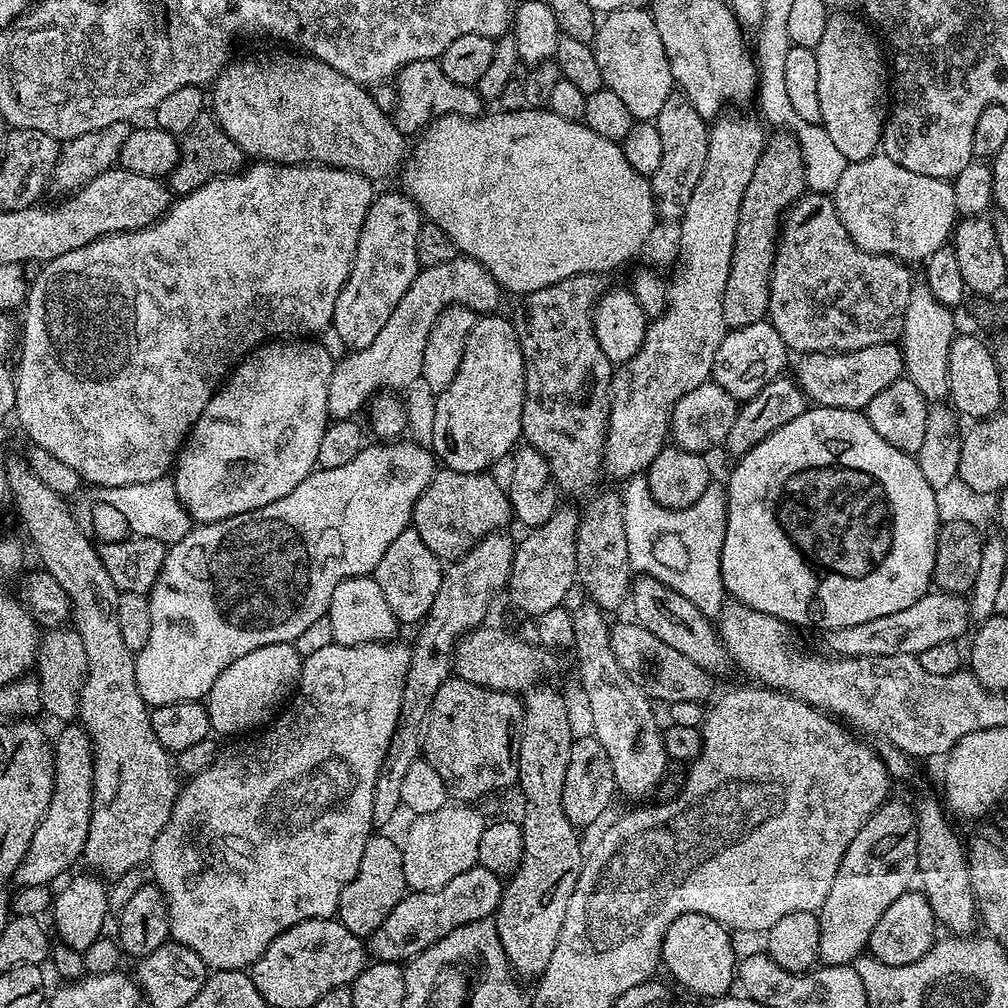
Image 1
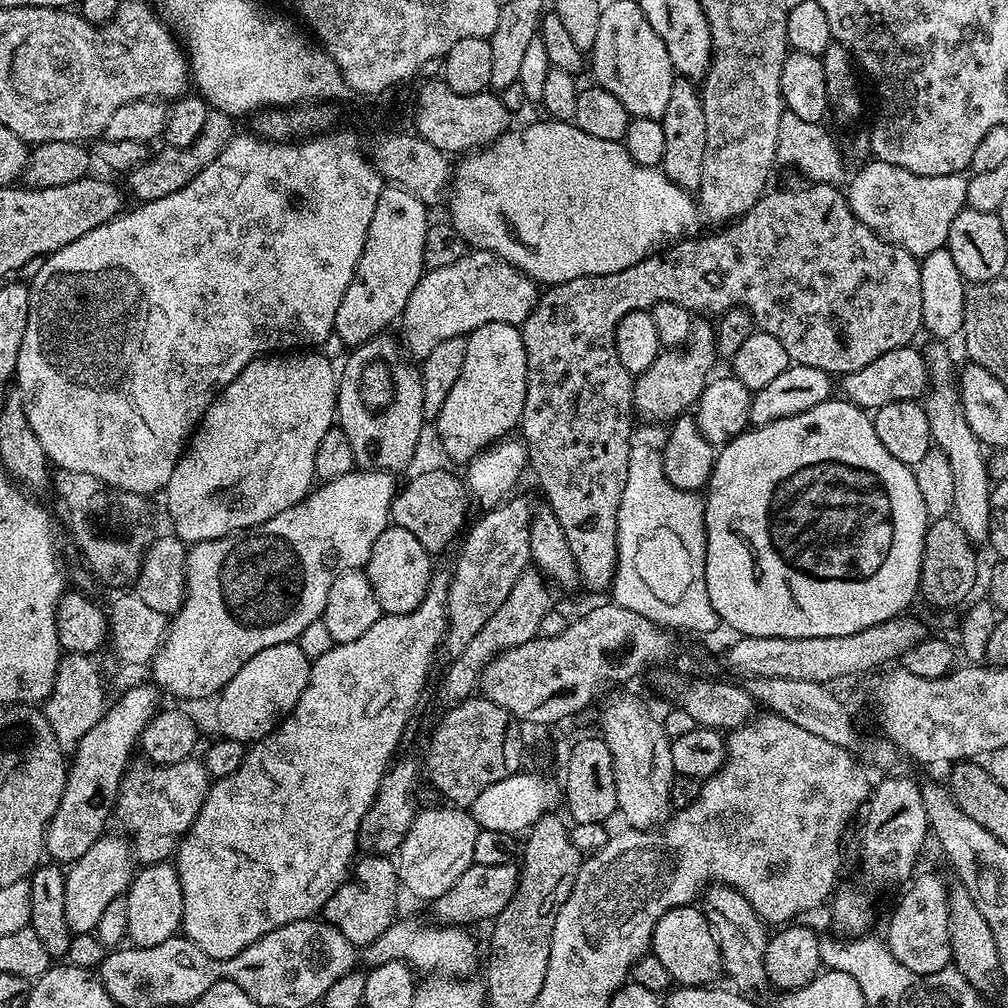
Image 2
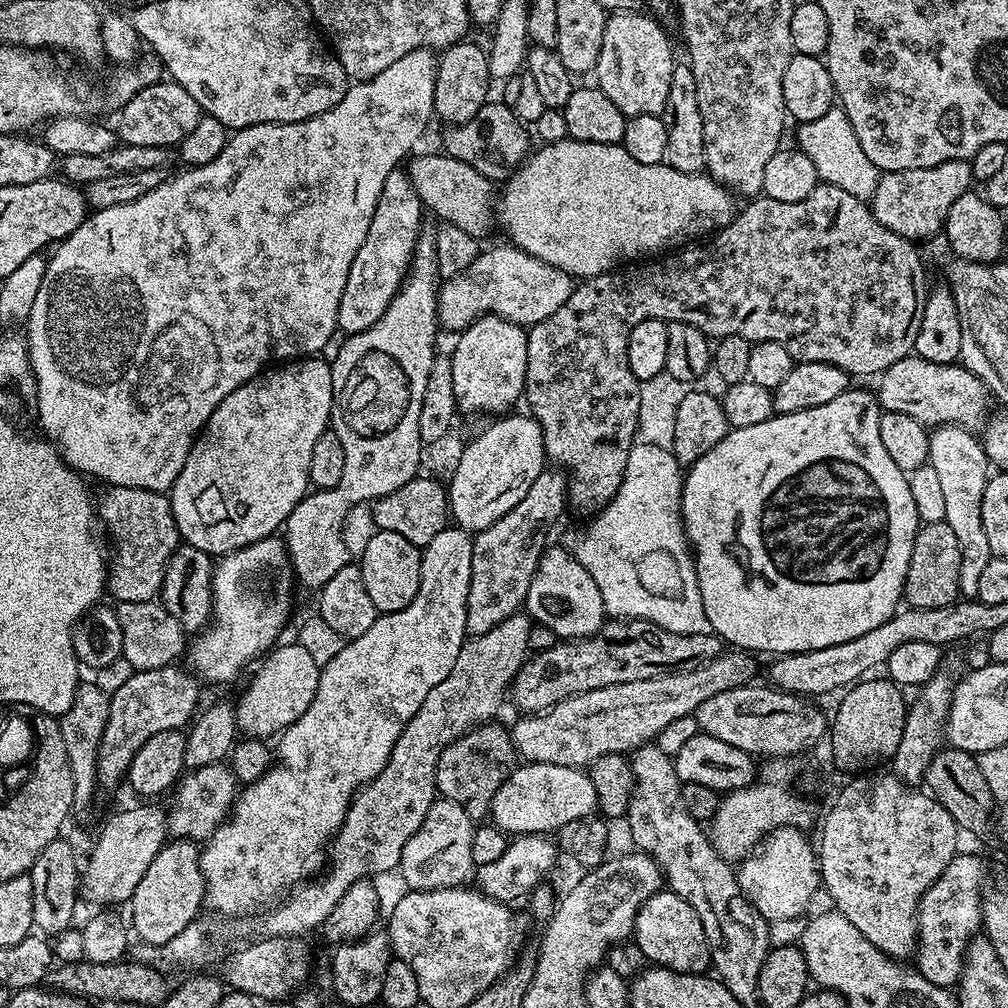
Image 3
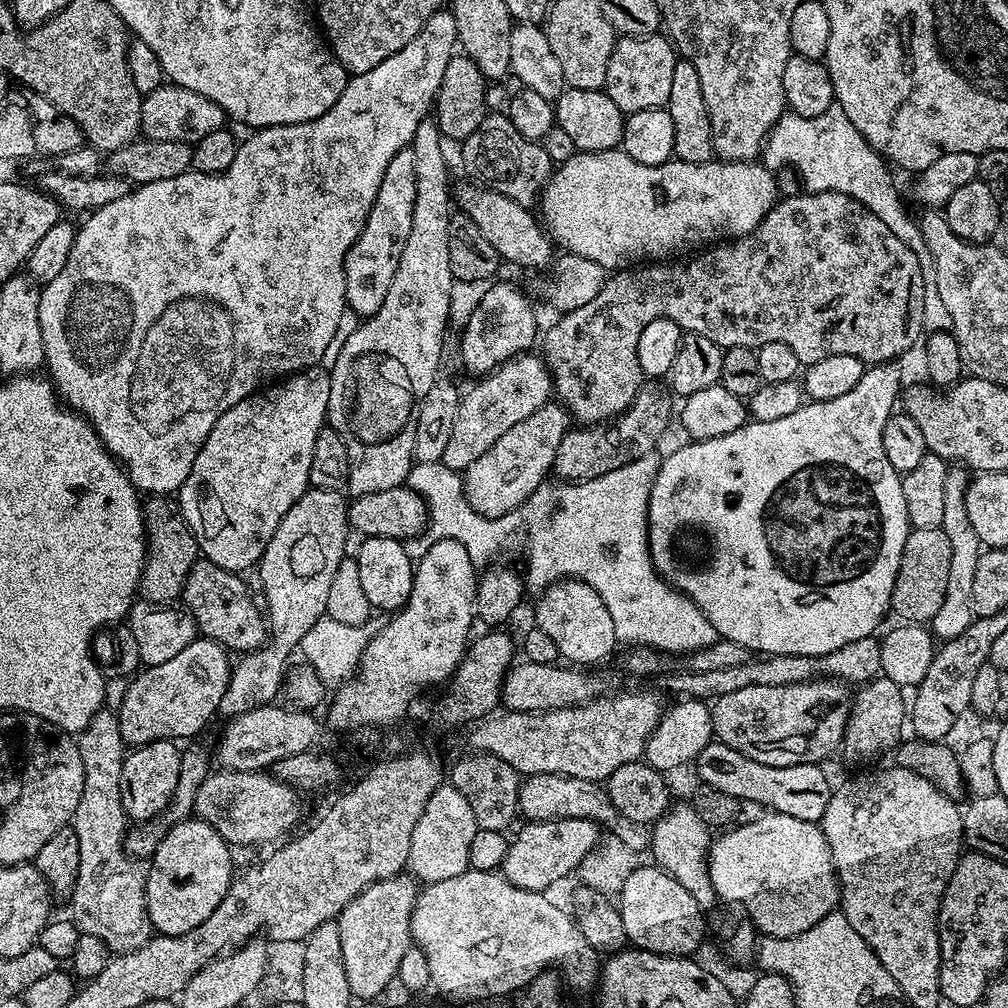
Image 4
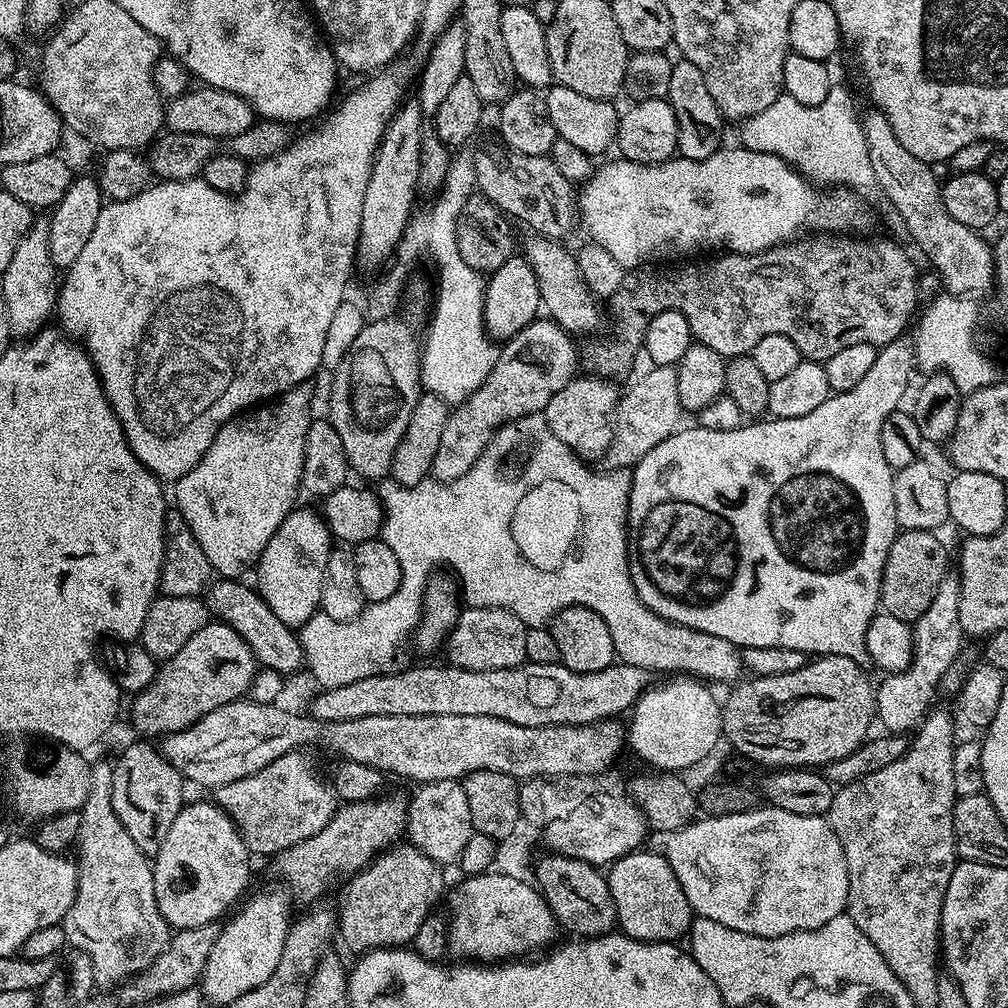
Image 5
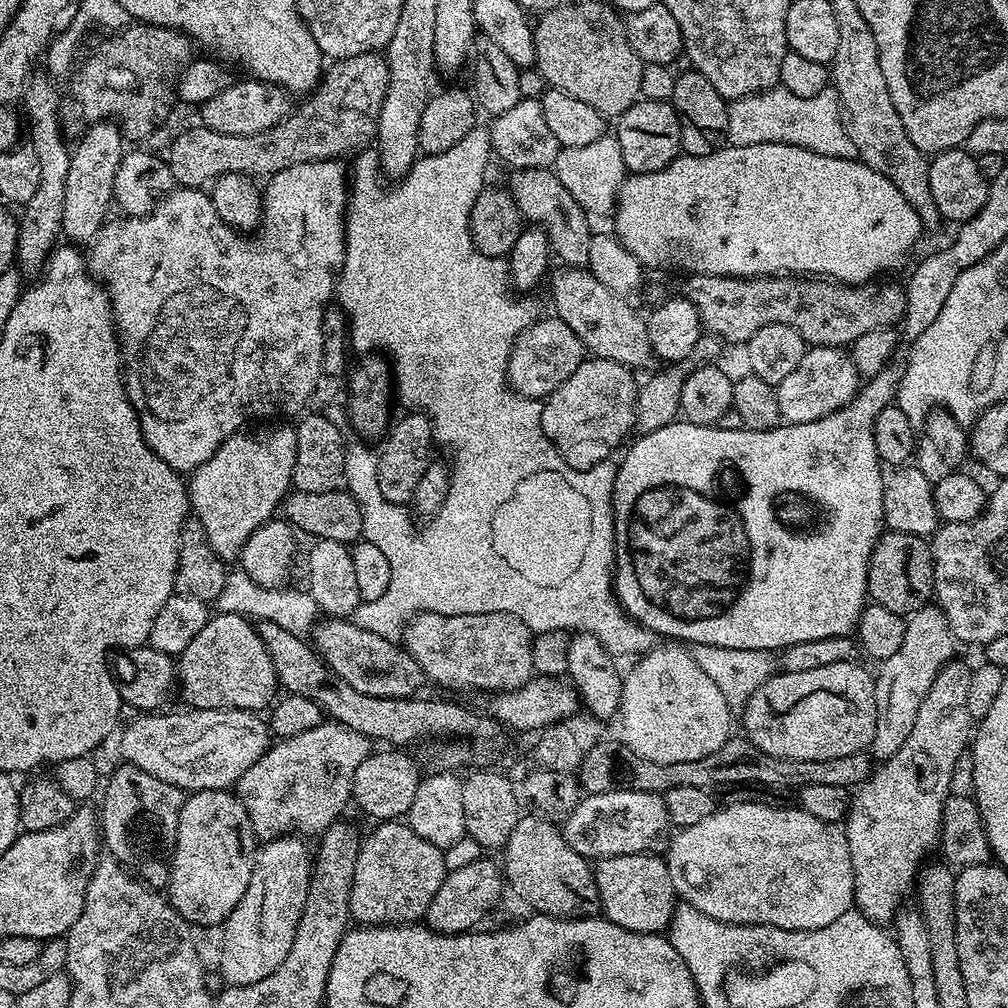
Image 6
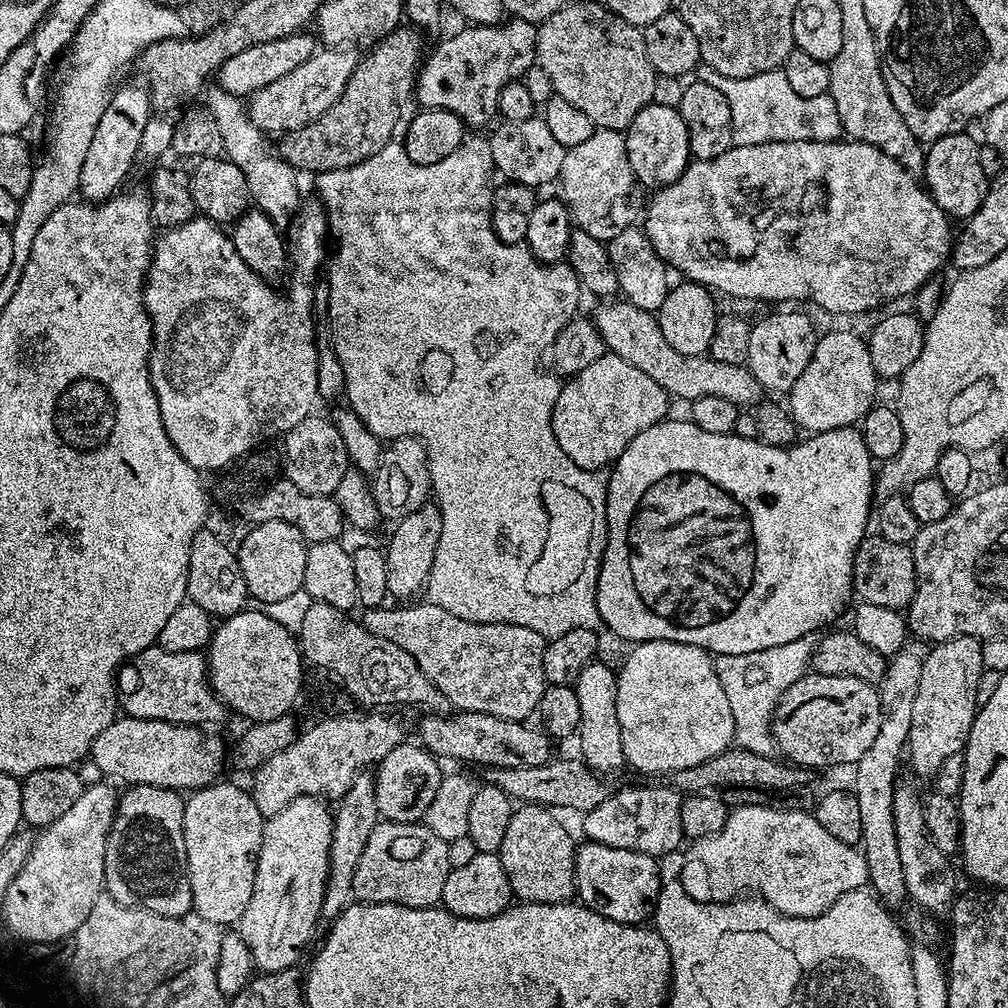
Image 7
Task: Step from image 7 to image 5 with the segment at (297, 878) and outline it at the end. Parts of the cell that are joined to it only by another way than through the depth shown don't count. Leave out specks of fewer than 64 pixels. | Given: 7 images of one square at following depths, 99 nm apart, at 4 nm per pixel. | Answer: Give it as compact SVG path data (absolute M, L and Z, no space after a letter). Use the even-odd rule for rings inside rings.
M283 891L281 892L260 892L252 897L249 895L231 913L232 921L221 927L206 958L204 973L198 981L199 991L205 1001L213 1000L216 1004L231 1006L234 998L242 998L242 994L262 986L262 982L266 982L266 978L274 974L274 966L278 966L282 958L282 946L286 946L290 923L290 900Z

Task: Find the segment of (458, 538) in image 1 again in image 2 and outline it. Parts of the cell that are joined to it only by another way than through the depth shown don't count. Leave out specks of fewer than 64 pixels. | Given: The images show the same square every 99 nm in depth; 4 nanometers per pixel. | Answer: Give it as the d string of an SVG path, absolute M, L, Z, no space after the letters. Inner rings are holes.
M432 468L429 472L414 477L405 488L403 485L397 491L396 497L392 499L391 523L410 530L410 534L414 534L414 538L418 538L418 542L422 542L428 552L439 554L446 551L452 543L455 545L465 531L469 523L468 504L470 505L470 493L465 481L461 477L459 480L454 473L447 472L444 468Z

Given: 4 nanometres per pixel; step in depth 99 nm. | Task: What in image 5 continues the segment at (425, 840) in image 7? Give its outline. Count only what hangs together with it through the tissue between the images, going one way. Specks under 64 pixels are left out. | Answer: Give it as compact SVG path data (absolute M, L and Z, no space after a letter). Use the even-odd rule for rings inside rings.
M397 842L392 845L391 848L385 848L379 856L370 861L364 868L361 868L359 872L355 873L347 881L348 889L344 892L344 901L338 904L338 936L339 939L344 939L344 944L349 948L350 951L356 952L355 954L363 954L371 952L374 948L394 948L397 946L408 946L411 945L414 934L418 934L418 926L422 926L422 922L429 914L433 911L432 908L436 903L441 903L442 897L445 895L446 887L444 888L444 876L442 873L441 865L437 864L436 861L431 860L426 854L422 854L422 850L418 850L411 842Z

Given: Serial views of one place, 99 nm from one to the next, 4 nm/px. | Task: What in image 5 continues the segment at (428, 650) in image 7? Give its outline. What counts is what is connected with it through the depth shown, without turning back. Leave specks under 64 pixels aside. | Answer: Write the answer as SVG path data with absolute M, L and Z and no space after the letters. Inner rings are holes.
M465 607L456 619L452 631L448 633L446 649L447 663L453 668L465 668L481 672L482 670L506 670L526 661L526 634L528 625L505 608L469 608Z

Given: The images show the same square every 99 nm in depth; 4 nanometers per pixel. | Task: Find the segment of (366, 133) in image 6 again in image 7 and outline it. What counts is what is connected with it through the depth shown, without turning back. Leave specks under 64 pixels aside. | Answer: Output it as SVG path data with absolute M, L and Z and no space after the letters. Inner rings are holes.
M398 26L375 41L370 48L372 53L365 60L363 57L354 74L350 74L338 102L334 102L334 106L314 122L279 137L279 157L301 173L319 174L354 166L382 150L382 146L393 143L395 136L392 135L396 127L397 132L401 127L400 115L414 96L418 69L425 51L420 39L422 33L419 28Z

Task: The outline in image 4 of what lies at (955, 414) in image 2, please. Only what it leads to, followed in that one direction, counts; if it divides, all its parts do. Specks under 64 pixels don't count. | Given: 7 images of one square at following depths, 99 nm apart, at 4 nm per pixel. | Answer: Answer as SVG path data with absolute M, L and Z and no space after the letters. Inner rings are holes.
M949 470L945 476L944 501L946 507L942 514L940 527L944 529L946 538L950 538L950 575L946 578L946 598L942 598L942 606L938 614L930 621L930 631L937 641L943 642L950 638L958 638L966 626L974 619L972 595L974 594L974 570L978 570L978 558L982 545L978 534L974 534L974 526L970 526L970 517L966 515L966 490L968 489L969 473L964 470Z

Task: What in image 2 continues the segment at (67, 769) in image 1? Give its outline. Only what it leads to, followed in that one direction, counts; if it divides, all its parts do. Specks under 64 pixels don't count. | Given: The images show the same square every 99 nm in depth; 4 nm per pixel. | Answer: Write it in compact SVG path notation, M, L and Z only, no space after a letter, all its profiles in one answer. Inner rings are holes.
M136 684L126 689L113 704L111 701L107 705L98 726L75 741L76 753L70 756L66 790L62 792L62 802L58 804L54 818L48 823L46 852L61 866L71 866L82 858L105 835L108 819L113 819L120 783L134 760L132 751L137 751L142 730L158 711L156 703L161 693L148 684Z

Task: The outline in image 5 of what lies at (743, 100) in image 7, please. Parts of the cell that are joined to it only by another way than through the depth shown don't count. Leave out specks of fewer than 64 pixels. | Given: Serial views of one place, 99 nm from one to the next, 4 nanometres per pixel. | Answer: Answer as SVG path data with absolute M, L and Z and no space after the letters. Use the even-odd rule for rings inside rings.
M840 82L833 83L830 94L818 106L802 106L802 102L781 94L757 116L739 121L738 128L743 147L782 158L817 186L846 188L864 198L877 191L864 125L858 112L856 116L851 94Z

